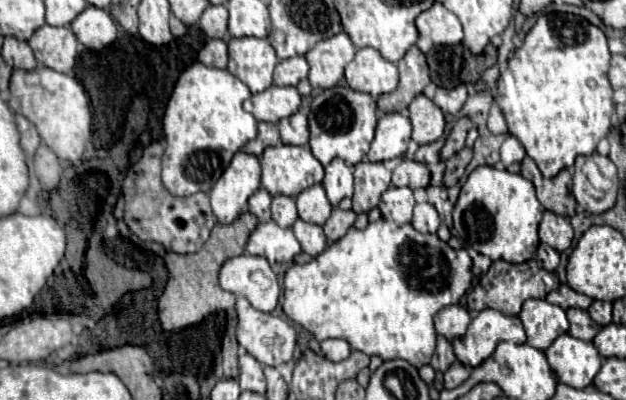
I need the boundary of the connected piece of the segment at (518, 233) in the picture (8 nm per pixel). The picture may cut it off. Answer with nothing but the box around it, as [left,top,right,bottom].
[453,167,543,263]

